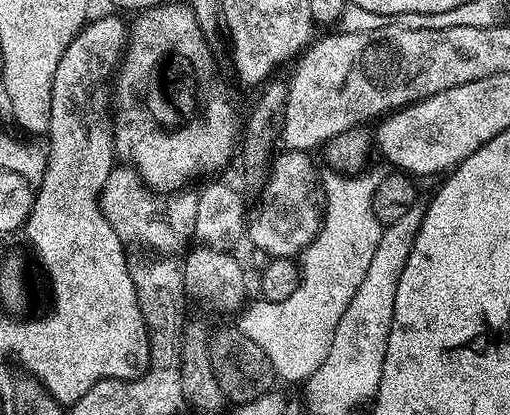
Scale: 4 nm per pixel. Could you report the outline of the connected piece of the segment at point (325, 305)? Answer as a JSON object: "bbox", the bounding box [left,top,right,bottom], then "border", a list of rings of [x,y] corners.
{"bbox":[236,167,384,382],"border":[[[371,167],[361,174],[343,174],[323,171],[320,176],[320,192],[324,197],[322,224],[315,238],[300,253],[300,275],[296,290],[288,294],[280,302],[272,302],[261,298],[255,304],[247,303],[241,309],[236,321],[238,331],[243,332],[268,358],[274,368],[274,375],[279,381],[298,380],[305,382],[324,362],[328,354],[328,346],[332,342],[332,334],[344,314],[348,310],[348,302],[352,302],[352,294],[356,294],[356,286],[364,282],[364,274],[368,274],[368,262],[372,262],[372,254],[376,254],[376,242],[380,242],[384,225],[373,213],[372,195],[384,175],[383,169]]]}

